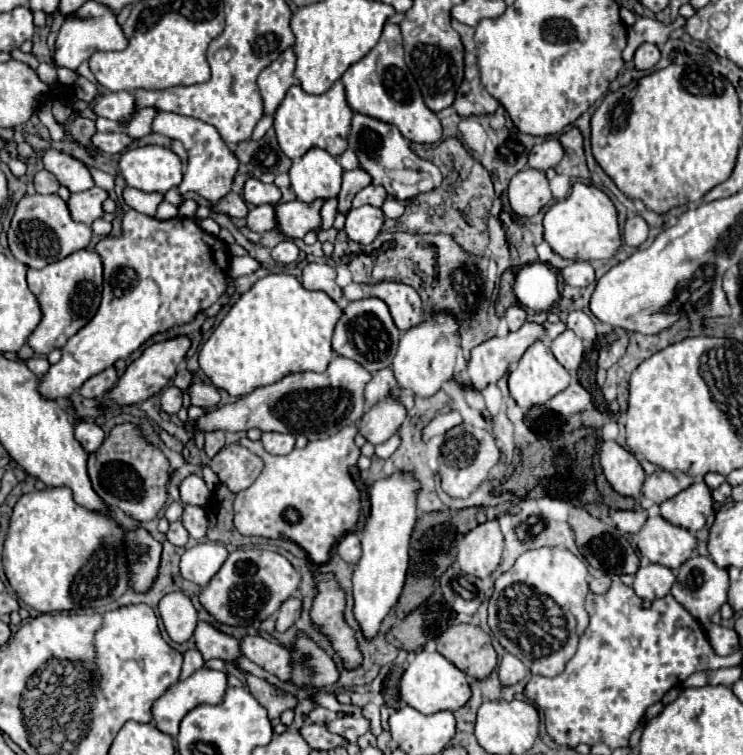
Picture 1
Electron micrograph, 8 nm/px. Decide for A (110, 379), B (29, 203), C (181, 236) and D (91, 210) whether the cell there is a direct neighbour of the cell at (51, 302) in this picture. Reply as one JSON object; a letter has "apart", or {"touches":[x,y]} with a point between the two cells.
{"A":"apart","B":{"touches":[57,260]},"C":{"touches":[99,302]},"D":"apart"}

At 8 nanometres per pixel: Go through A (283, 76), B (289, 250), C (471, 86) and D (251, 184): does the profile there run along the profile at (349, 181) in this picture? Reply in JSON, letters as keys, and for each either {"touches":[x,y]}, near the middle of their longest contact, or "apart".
{"A":"apart","B":"apart","C":"apart","D":"apart"}

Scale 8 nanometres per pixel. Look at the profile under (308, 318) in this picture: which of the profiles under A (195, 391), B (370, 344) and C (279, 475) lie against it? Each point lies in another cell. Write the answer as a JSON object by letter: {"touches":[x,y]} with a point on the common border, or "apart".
{"A":{"touches":[213,385]},"B":{"touches":[333,330]},"C":"apart"}

